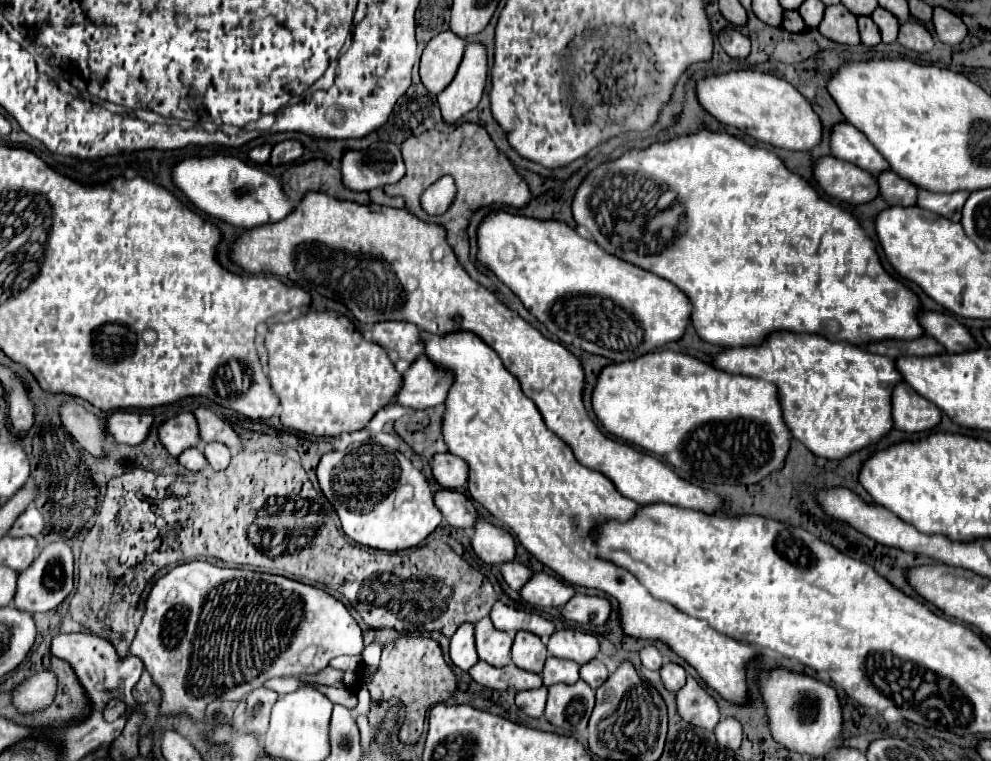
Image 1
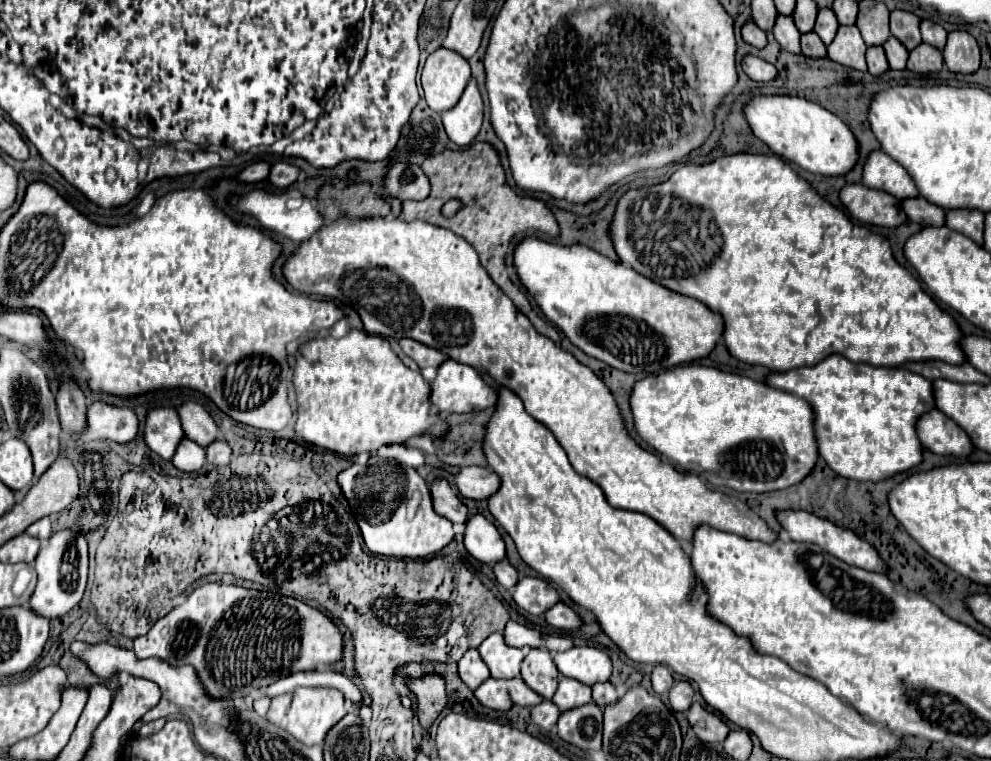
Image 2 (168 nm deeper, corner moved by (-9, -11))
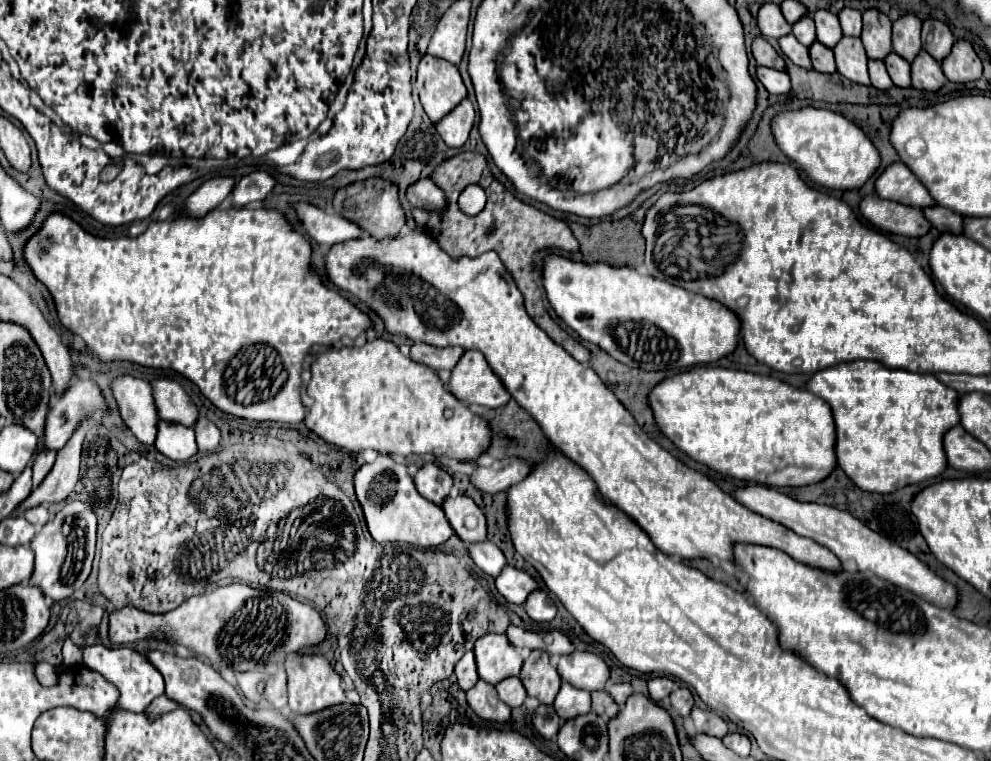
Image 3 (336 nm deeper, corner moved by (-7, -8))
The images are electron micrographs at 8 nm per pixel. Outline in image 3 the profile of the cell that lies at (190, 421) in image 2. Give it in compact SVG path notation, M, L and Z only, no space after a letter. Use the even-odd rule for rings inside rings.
M156 379L152 381L152 393L160 419L182 423L186 427L192 427L196 423L198 409L176 381Z

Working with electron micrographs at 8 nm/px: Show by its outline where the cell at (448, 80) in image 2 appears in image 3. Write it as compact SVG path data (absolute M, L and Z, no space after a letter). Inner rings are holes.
M432 55L420 59L416 87L432 123L438 123L466 97L466 87L456 65Z

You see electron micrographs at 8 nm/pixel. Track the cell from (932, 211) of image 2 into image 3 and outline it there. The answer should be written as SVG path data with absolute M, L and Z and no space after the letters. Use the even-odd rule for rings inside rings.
M928 207L924 209L928 221L942 233L964 233L964 217L946 207Z

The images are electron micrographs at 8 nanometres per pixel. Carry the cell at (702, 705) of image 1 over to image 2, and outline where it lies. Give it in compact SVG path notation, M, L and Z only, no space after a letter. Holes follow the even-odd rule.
M694 702L688 708L686 716L688 716L688 722L690 722L692 730L696 732L696 736L704 742L722 742L730 732L728 724L718 714L706 710L698 702Z

